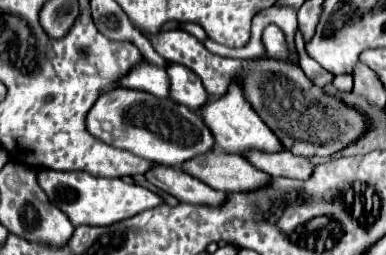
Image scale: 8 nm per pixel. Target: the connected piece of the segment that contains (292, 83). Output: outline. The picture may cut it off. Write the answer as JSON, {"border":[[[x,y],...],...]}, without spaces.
{"border":[[[176,28],[156,34],[152,40],[154,50],[172,64],[182,64],[200,76],[210,98],[222,98],[228,92],[232,82],[242,86],[244,98],[254,108],[254,112],[270,126],[270,130],[280,138],[286,150],[306,158],[312,156],[330,156],[342,150],[352,140],[364,134],[366,120],[352,108],[342,106],[336,98],[324,94],[316,88],[300,70],[300,66],[272,60],[272,58],[254,58],[254,60],[228,60],[220,58],[206,50],[192,34]]]}

